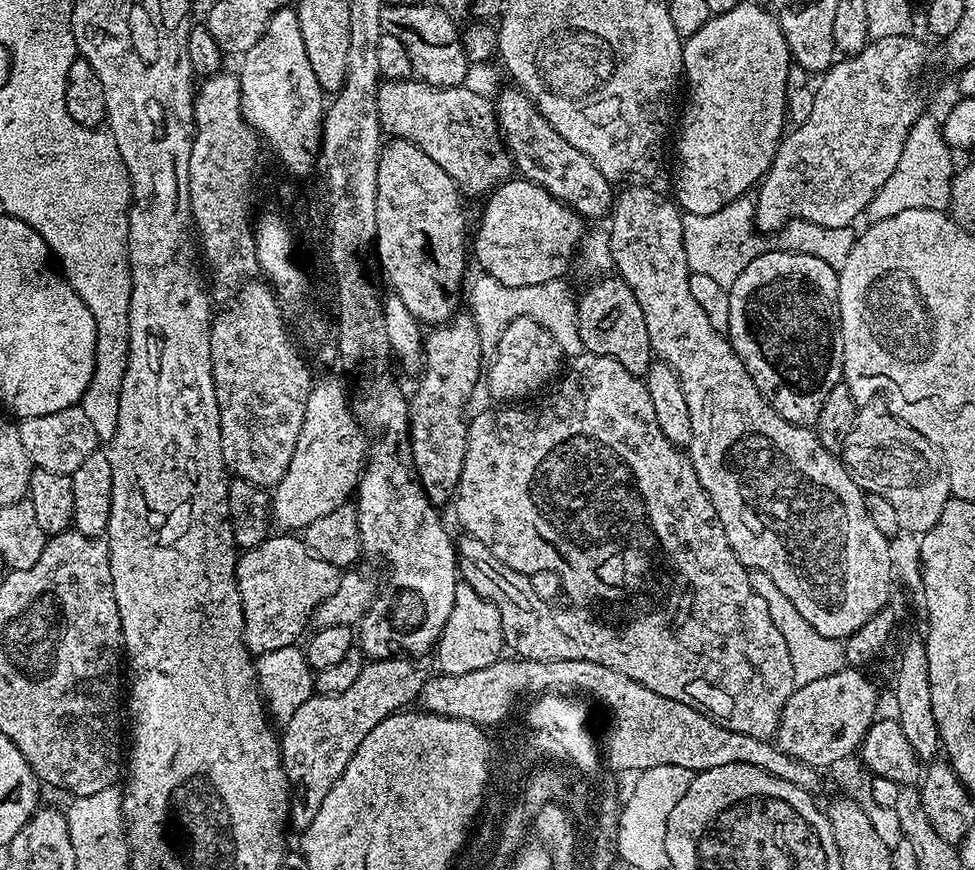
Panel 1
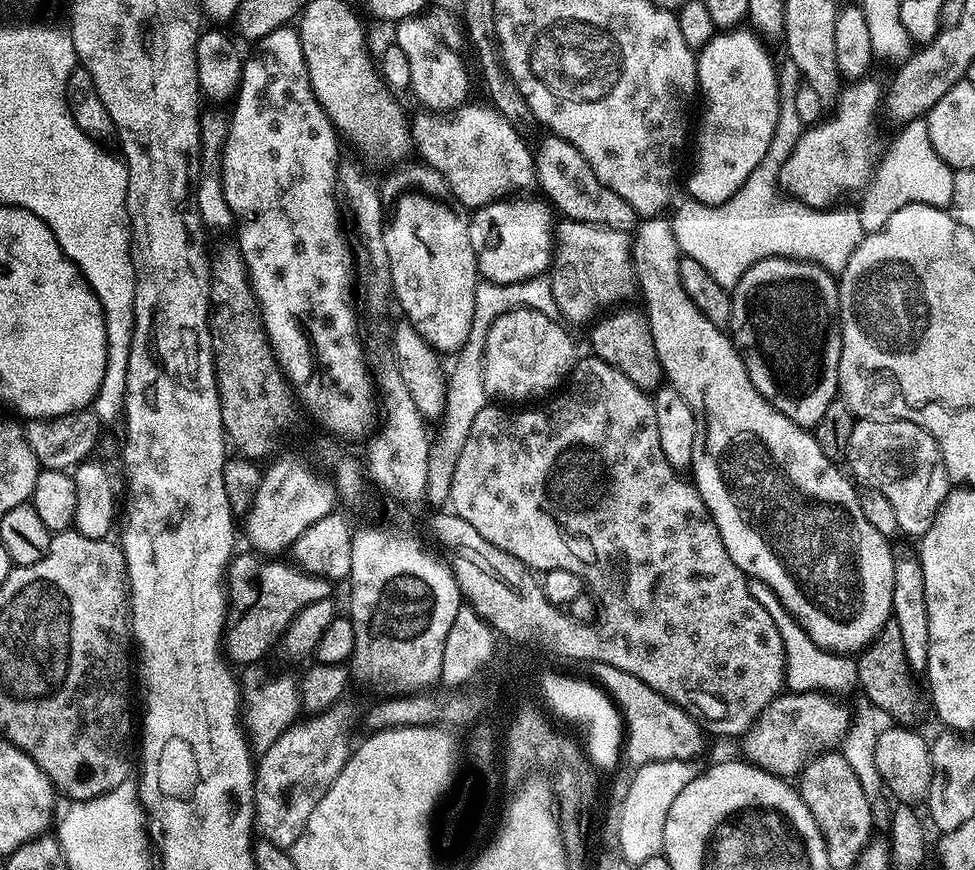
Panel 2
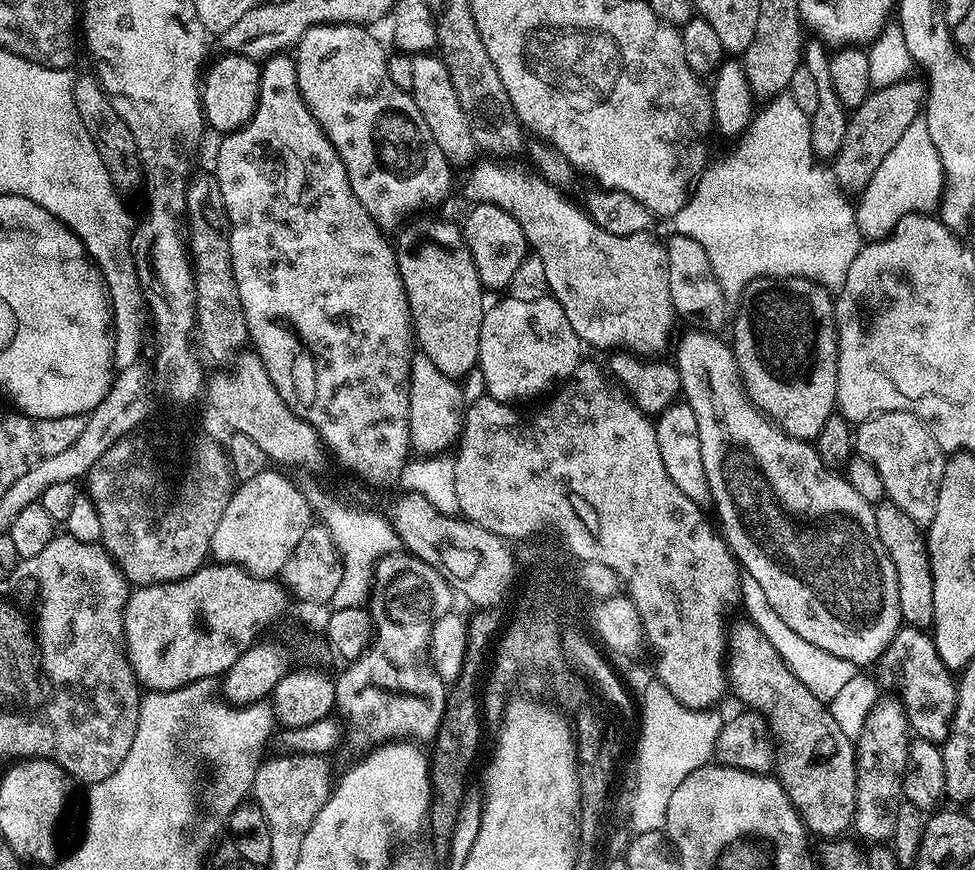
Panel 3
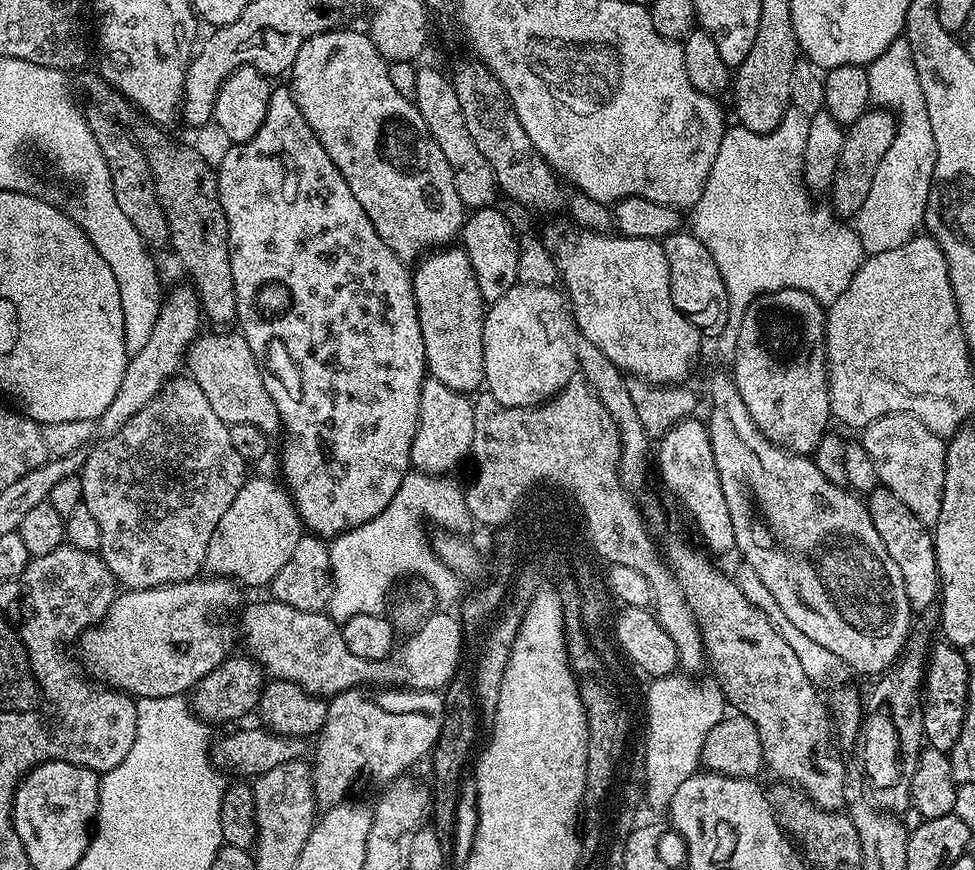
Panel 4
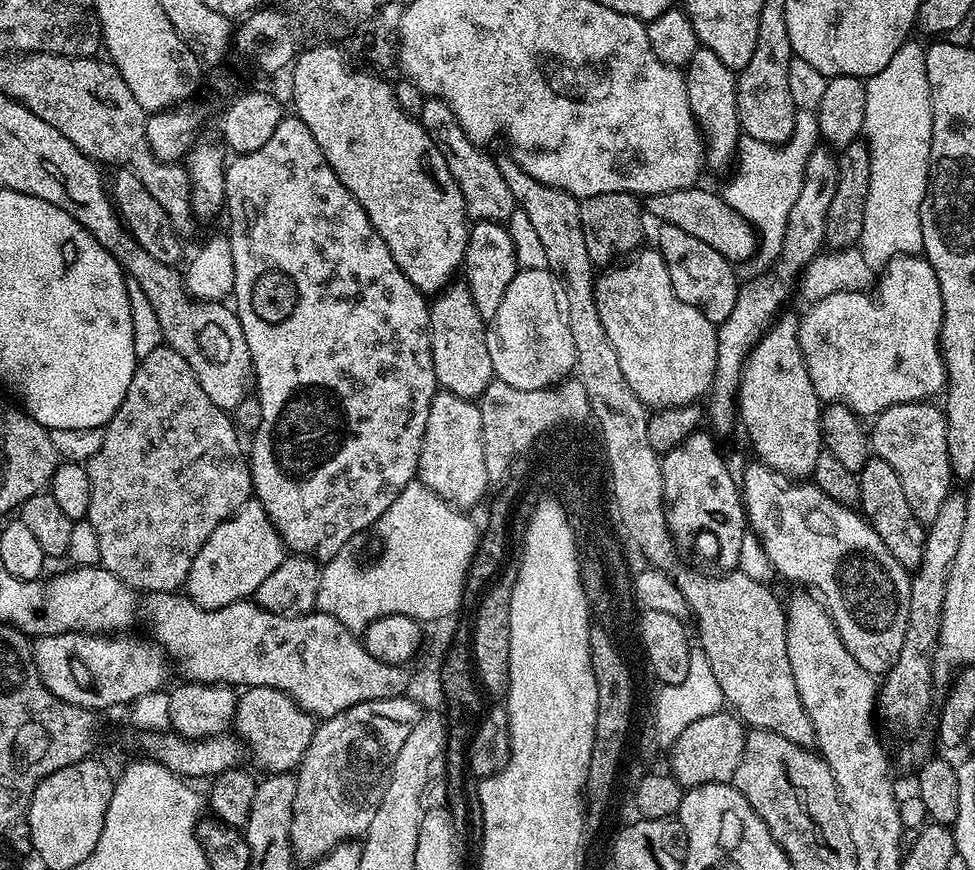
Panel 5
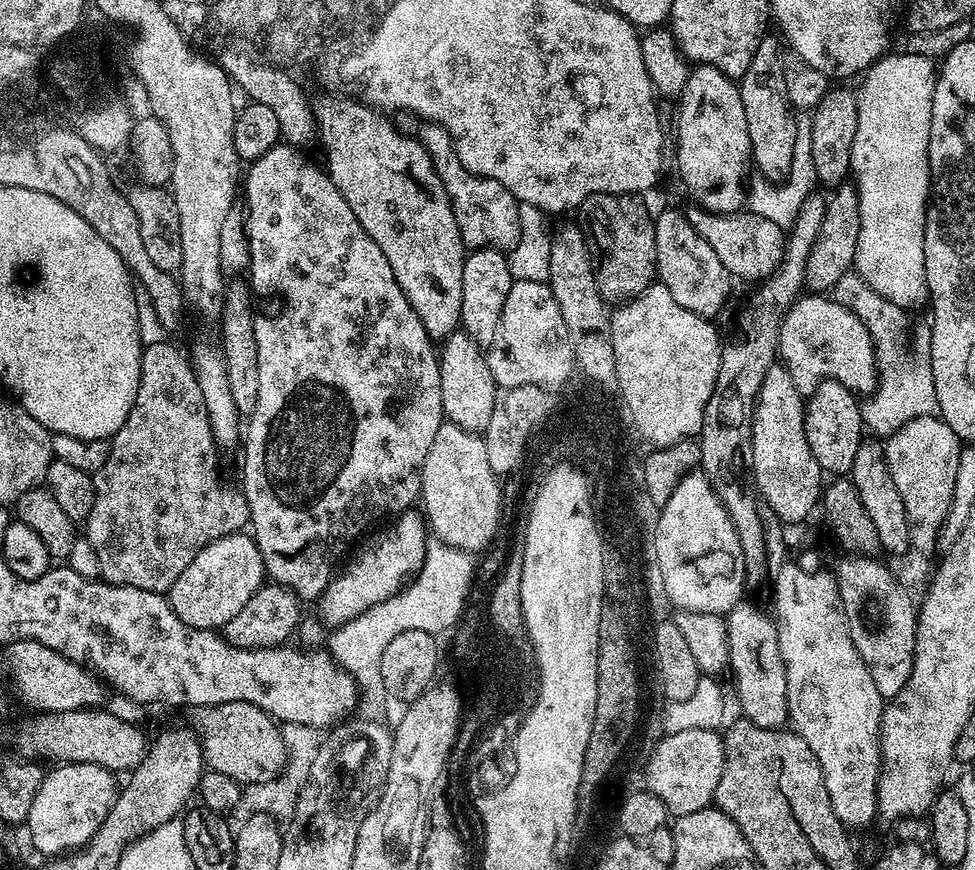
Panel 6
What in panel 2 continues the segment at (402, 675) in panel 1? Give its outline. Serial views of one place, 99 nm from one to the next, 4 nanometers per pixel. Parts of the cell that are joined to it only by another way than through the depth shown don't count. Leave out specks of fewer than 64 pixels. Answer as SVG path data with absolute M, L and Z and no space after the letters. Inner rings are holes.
M329 710L297 719L259 757L255 765L254 820L262 831L263 839L274 842L274 846L288 850L306 830L314 806L334 786L342 766L346 766L350 755L348 732L344 724Z

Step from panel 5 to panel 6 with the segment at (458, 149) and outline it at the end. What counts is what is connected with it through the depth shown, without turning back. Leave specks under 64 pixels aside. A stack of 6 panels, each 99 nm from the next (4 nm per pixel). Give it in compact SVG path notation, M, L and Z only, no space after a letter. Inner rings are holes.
M421 123L418 135L421 146L428 151L440 176L446 194L452 200L452 209L458 222L462 242L469 249L493 248L508 254L520 241L520 217L522 205L502 182L474 174L458 158L450 134L442 126Z

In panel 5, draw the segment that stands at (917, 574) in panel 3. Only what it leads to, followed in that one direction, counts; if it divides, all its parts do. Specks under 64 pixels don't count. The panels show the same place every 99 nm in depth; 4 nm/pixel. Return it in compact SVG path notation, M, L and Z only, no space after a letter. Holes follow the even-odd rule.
M870 458L866 466L858 474L860 481L859 511L865 520L882 538L882 546L894 556L906 570L915 570L922 562L924 549L925 525L910 510L910 502L906 502L906 494L902 491L902 482L898 482L898 474L890 470L890 462L879 458Z

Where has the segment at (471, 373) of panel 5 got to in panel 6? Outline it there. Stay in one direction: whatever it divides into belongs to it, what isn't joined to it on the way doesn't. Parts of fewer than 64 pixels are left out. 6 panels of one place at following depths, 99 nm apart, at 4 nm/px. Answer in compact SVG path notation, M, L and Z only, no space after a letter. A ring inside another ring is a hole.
M462 330L452 332L438 348L440 381L442 382L442 406L444 415L462 430L483 433L494 410L497 384L490 372L488 357L480 345Z

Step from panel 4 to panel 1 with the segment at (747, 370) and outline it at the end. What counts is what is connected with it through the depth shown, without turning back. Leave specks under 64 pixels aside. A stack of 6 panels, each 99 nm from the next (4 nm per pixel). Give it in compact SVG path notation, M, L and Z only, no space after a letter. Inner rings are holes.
M761 251L728 289L730 326L726 335L742 366L746 366L750 378L754 378L754 386L758 386L771 408L792 424L812 426L822 410L822 402L826 402L826 394L841 383L844 374L838 302L840 278L837 269L826 266L822 258L801 252L779 251Z

